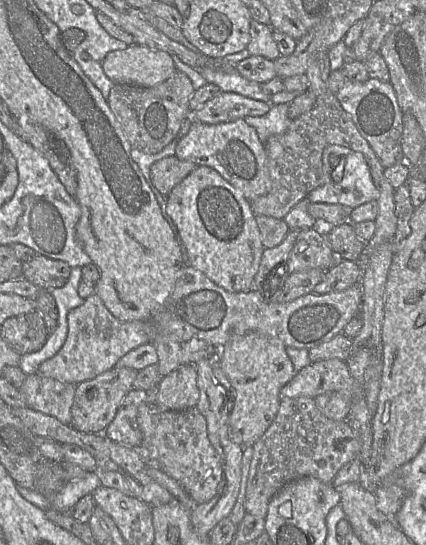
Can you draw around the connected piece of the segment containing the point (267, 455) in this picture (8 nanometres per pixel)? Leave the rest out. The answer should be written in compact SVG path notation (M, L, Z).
M296 397L281 399L274 421L253 449L244 505L246 513L265 518L271 499L286 484L307 476L332 483L346 463L360 458L361 443L347 420L329 419L318 409L314 398Z

